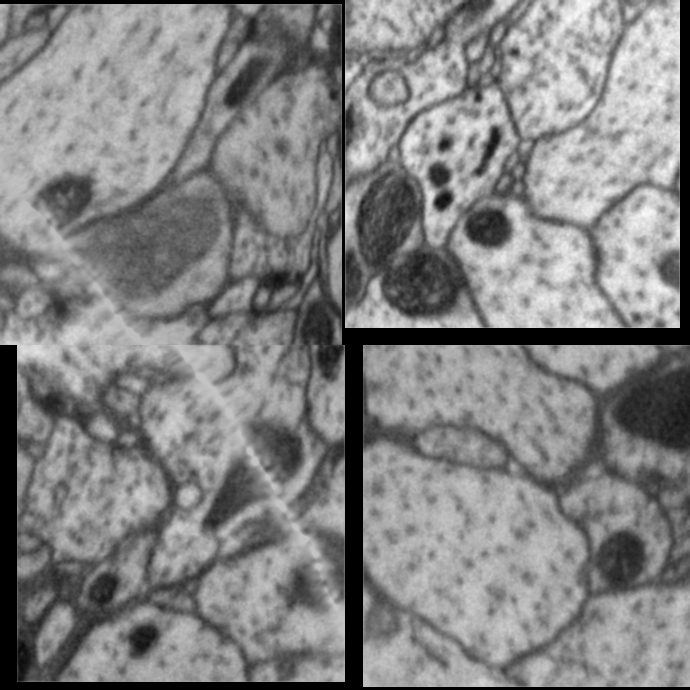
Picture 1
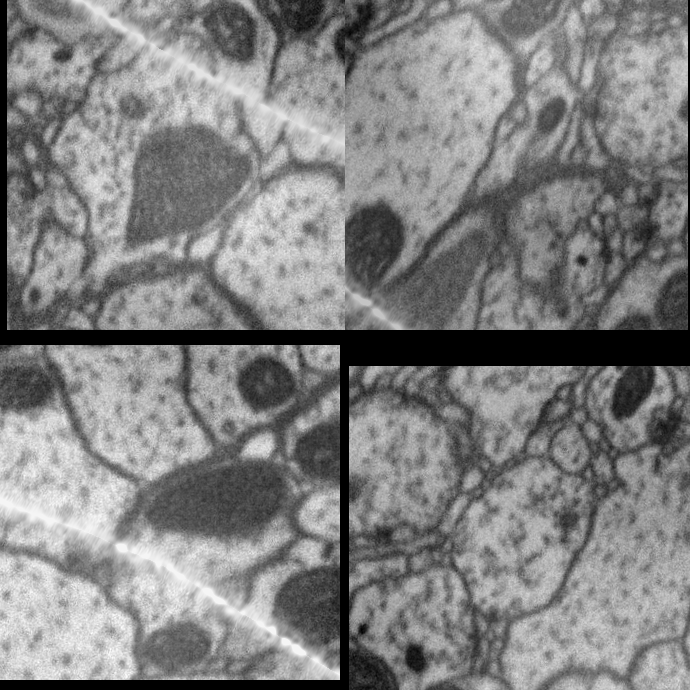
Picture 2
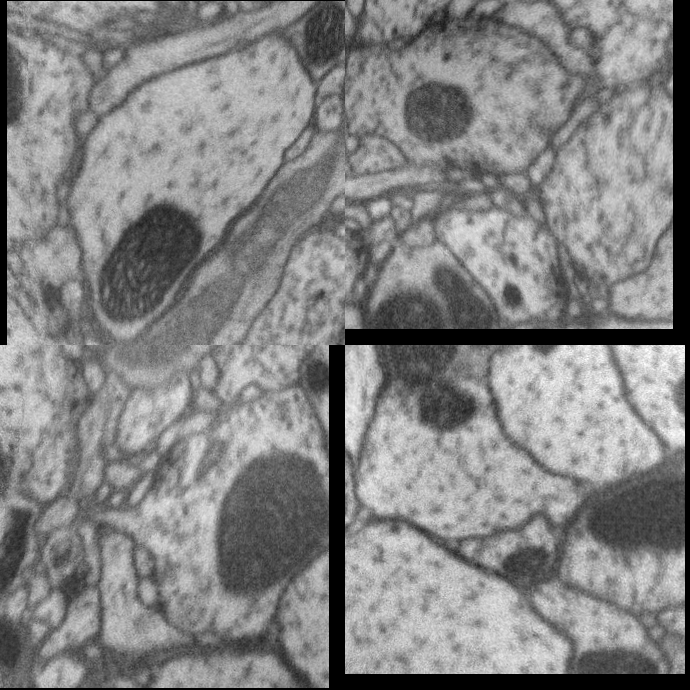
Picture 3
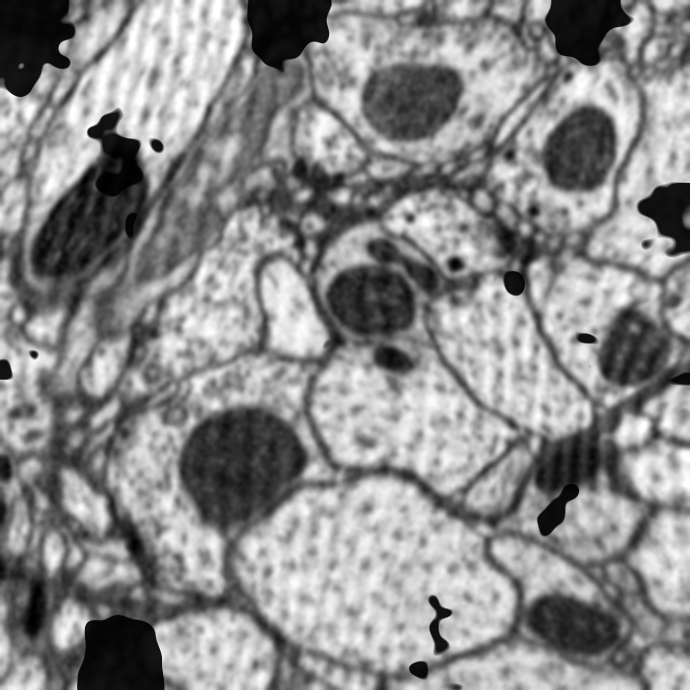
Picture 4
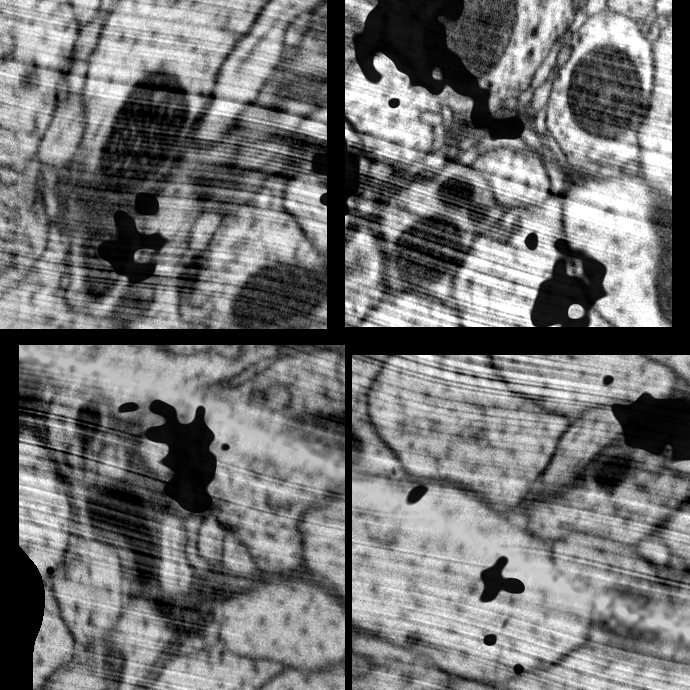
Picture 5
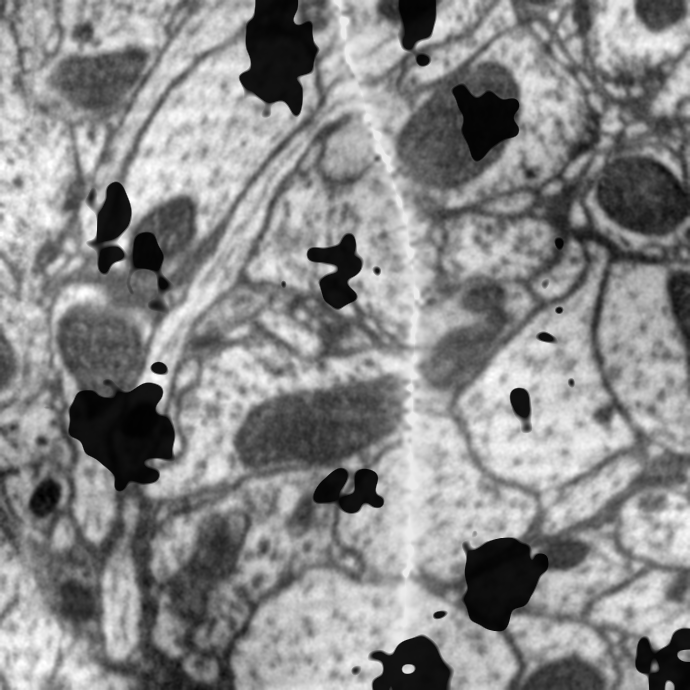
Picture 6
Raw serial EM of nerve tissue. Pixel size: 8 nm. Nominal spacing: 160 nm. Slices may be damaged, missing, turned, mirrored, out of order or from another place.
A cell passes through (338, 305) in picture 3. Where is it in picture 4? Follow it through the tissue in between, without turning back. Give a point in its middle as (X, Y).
(212, 318)

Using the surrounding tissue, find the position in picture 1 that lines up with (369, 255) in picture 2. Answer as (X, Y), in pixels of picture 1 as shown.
(75, 185)

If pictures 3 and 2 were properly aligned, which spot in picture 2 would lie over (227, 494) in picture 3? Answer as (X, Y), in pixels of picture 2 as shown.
(135, 133)

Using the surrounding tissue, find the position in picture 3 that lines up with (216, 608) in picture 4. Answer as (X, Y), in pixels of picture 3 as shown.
(221, 649)

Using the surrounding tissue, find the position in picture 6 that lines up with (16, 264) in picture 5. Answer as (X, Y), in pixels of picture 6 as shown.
(16, 381)

